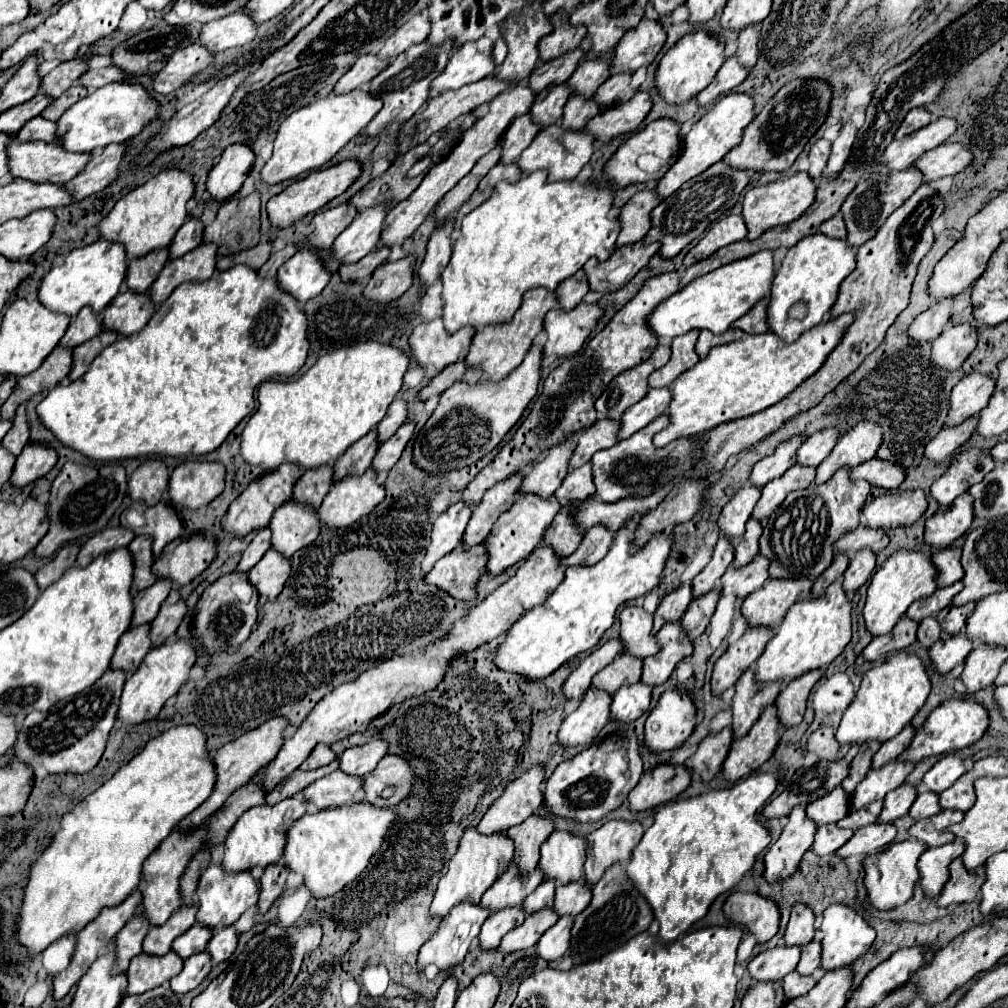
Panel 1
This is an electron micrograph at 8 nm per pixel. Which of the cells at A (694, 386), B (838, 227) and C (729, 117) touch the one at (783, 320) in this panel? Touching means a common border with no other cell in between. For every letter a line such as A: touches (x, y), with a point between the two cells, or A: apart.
A: touches (799, 336)
B: touches (831, 236)
C: apart

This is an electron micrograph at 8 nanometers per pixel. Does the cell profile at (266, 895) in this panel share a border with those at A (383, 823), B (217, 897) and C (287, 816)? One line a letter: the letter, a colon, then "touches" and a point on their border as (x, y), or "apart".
A: touches (285, 866)
B: touches (258, 891)
C: touches (273, 862)

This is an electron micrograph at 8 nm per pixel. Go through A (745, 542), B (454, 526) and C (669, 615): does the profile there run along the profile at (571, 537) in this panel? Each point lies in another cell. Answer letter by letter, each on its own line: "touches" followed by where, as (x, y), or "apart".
A: apart
B: apart
C: apart

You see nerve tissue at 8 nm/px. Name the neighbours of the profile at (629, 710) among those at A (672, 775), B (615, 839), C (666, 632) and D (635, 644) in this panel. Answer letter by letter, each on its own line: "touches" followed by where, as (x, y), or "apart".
A: apart
B: apart
C: touches (646, 683)
D: apart

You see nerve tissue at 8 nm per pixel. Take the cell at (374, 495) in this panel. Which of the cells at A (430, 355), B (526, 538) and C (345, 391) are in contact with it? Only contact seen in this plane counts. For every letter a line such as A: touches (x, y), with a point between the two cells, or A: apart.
A: apart
B: apart
C: apart

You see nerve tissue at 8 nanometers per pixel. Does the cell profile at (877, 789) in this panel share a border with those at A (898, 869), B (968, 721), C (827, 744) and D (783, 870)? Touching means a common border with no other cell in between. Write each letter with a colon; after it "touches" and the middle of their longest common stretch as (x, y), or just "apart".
A: apart
B: touches (906, 761)
C: apart
D: apart

